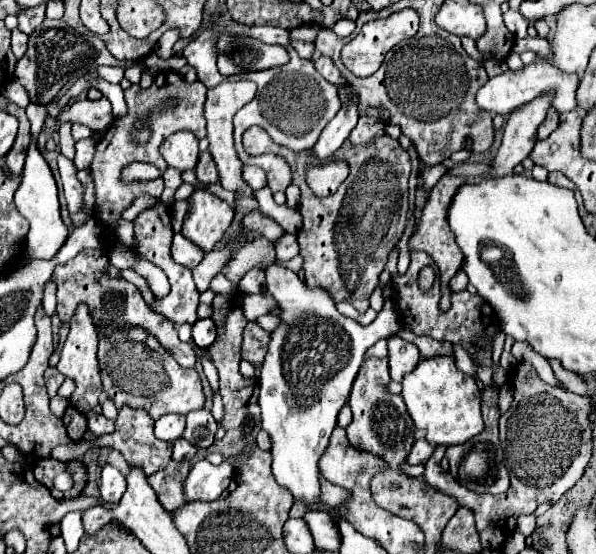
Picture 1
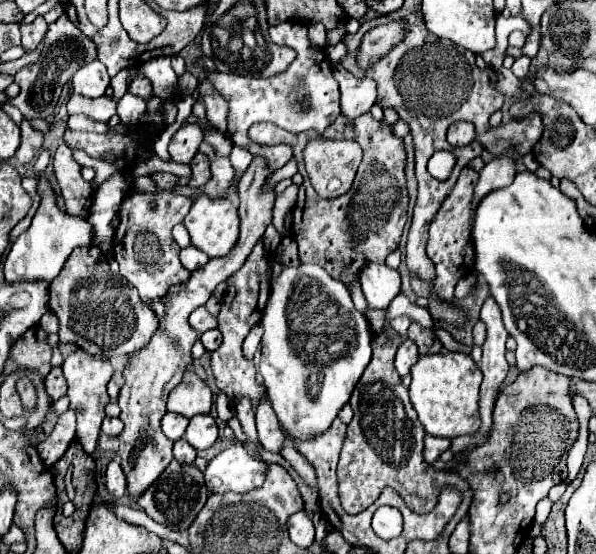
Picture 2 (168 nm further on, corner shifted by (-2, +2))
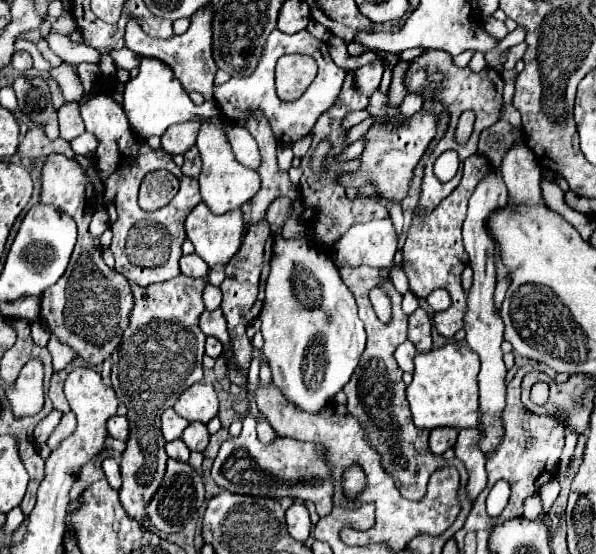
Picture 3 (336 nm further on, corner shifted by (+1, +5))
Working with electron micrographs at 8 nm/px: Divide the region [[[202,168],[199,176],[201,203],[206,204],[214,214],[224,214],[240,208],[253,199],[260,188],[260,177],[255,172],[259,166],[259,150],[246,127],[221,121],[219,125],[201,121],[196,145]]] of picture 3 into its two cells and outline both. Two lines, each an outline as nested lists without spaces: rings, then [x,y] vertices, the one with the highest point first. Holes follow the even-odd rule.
[[[201,121],[196,145],[199,150],[202,168],[199,176],[199,193],[201,203],[206,204],[214,214],[224,214],[229,210],[240,208],[242,204],[253,199],[260,188],[260,177],[255,170],[239,164],[234,158],[229,141],[225,135],[225,121],[219,125]]]
[[[226,125],[225,135],[236,161],[251,170],[258,169],[260,159],[258,145],[252,135],[246,131],[246,127]]]

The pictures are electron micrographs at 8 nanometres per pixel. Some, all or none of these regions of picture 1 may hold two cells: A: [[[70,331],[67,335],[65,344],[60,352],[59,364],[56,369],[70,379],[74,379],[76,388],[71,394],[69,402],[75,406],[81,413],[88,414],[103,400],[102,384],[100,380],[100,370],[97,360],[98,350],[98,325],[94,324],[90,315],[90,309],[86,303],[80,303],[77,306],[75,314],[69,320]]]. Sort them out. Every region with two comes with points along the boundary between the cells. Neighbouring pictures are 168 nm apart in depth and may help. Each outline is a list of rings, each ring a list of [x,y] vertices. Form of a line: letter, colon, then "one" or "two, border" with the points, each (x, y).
A: one

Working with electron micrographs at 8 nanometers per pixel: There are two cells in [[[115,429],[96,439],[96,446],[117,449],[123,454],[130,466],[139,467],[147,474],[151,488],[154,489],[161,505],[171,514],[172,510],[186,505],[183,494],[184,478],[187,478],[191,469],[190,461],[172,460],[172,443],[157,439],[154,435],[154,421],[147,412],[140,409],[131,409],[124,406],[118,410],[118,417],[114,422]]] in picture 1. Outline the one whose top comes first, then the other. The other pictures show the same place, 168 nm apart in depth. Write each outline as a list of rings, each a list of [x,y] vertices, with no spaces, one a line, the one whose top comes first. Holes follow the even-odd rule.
[[[124,406],[118,410],[118,417],[114,422],[115,429],[110,434],[105,434],[96,439],[96,446],[117,449],[123,454],[125,461],[130,466],[143,469],[147,476],[157,473],[167,467],[172,461],[172,443],[157,439],[154,435],[154,421],[147,412],[140,409],[131,409]]]
[[[170,461],[167,467],[148,476],[151,488],[154,489],[161,505],[171,514],[172,510],[186,505],[183,494],[184,478],[187,478],[191,469],[190,461]]]

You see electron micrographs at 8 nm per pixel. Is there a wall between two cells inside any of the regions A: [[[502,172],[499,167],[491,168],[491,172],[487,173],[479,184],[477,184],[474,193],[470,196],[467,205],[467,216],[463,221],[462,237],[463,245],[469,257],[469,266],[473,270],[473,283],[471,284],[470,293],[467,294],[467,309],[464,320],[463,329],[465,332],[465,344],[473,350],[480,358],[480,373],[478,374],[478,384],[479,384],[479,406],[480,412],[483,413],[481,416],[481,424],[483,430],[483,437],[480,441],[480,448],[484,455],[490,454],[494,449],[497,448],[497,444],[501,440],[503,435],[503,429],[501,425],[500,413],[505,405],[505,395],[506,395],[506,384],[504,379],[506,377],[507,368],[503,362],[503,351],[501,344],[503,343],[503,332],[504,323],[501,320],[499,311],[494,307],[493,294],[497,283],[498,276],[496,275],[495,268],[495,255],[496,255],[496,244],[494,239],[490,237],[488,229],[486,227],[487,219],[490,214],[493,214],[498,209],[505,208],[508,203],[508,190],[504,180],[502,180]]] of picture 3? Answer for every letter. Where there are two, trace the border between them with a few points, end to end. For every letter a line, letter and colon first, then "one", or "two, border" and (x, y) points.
A: one

